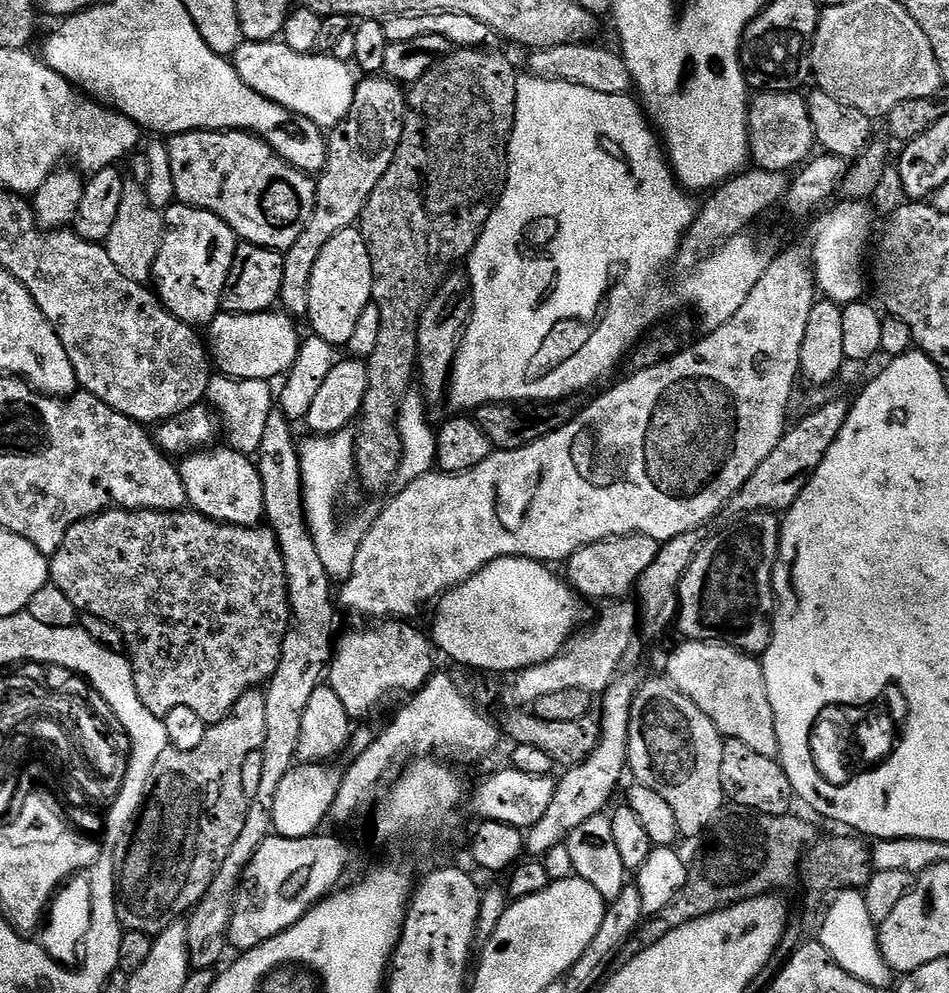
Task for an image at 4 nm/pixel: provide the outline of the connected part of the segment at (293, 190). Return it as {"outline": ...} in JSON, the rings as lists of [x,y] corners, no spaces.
{"outline":[[[183,132],[177,136],[171,137],[167,141],[168,153],[170,154],[170,170],[174,174],[174,190],[176,191],[176,200],[182,204],[188,204],[192,208],[205,208],[206,211],[214,213],[222,222],[226,222],[232,227],[232,231],[245,244],[257,244],[263,248],[272,248],[276,252],[285,253],[288,248],[294,245],[294,242],[301,237],[307,224],[310,222],[312,211],[315,208],[317,181],[307,172],[299,172],[292,164],[278,155],[264,140],[259,140],[257,136],[250,132]]]}

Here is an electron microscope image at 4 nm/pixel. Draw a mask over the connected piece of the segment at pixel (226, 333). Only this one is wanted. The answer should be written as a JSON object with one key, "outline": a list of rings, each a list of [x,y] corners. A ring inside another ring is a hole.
{"outline":[[[284,310],[241,316],[221,311],[207,325],[206,344],[215,367],[223,375],[235,380],[260,379],[272,382],[275,381],[275,376],[283,377],[298,356],[302,333],[296,329],[296,325],[297,321]]]}

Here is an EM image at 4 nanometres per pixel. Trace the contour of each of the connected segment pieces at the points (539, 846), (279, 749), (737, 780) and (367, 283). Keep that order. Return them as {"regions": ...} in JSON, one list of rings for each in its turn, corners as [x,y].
{"regions":[[[[617,678],[602,694],[604,709],[598,713],[600,723],[600,741],[589,757],[578,765],[567,769],[564,777],[556,780],[554,798],[546,814],[538,818],[533,828],[527,829],[524,838],[524,850],[529,857],[543,858],[550,846],[558,846],[567,841],[569,834],[578,830],[586,818],[601,815],[613,803],[612,795],[620,784],[628,768],[628,739],[630,738],[630,710],[636,697],[637,685],[625,678]]],[[[279,410],[272,411],[267,419],[261,448],[254,460],[258,474],[261,475],[262,493],[265,495],[263,519],[276,536],[282,558],[286,562],[288,604],[292,608],[292,619],[282,642],[280,661],[264,692],[266,742],[262,749],[262,778],[258,794],[249,799],[246,826],[242,826],[234,846],[230,846],[229,856],[224,859],[222,866],[218,866],[218,874],[214,874],[210,890],[206,890],[206,894],[196,903],[186,920],[188,958],[193,969],[215,969],[216,963],[223,958],[224,951],[229,951],[228,931],[236,892],[240,889],[246,866],[250,866],[250,858],[254,858],[258,846],[262,846],[267,836],[273,835],[274,798],[277,797],[282,778],[293,768],[296,760],[298,738],[302,731],[302,713],[310,703],[310,694],[321,687],[326,676],[326,665],[331,661],[334,651],[332,627],[336,624],[336,612],[338,613],[334,603],[334,582],[326,574],[326,566],[322,566],[318,546],[314,546],[314,538],[308,529],[308,519],[304,513],[300,448],[298,440],[296,444],[292,428],[293,421],[288,420]]],[[[725,739],[722,750],[722,790],[731,803],[733,800],[737,804],[737,809],[757,812],[760,816],[787,816],[793,811],[794,793],[790,786],[790,778],[786,778],[786,770],[780,765],[779,759],[750,750],[746,742]]],[[[359,227],[343,229],[334,234],[329,242],[318,254],[318,260],[314,262],[313,277],[310,278],[310,306],[307,314],[307,323],[312,323],[311,331],[321,336],[333,346],[347,346],[350,342],[354,326],[362,315],[362,310],[372,303],[372,263],[370,262],[370,250],[366,250],[364,236]]]]}

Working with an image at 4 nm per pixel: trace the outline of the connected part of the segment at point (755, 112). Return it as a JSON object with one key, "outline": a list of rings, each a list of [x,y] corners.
{"outline":[[[799,91],[756,92],[748,106],[748,150],[755,167],[767,172],[796,170],[813,155],[817,147],[814,126],[810,126],[807,99]]]}

